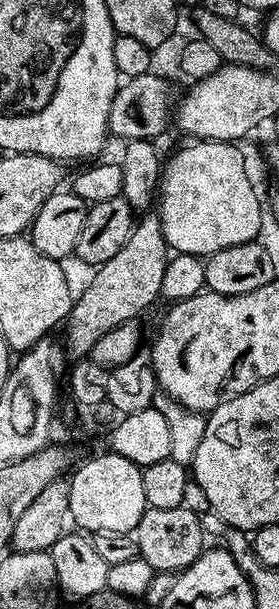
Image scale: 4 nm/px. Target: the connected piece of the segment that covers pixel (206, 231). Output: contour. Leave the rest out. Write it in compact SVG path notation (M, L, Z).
M194 140L187 143L173 158L164 162L159 190L159 216L165 243L174 254L195 255L208 258L215 251L235 247L239 243L258 240L261 229L261 201L257 189L249 178L245 157L237 150L236 144L228 141Z

